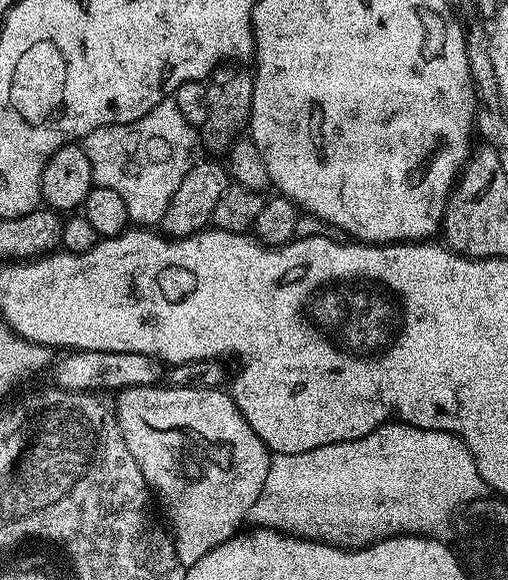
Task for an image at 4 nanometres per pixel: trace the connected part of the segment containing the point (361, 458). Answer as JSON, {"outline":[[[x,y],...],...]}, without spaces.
{"outline":[[[390,422],[388,424],[380,424],[379,427],[374,430],[371,434],[367,434],[363,438],[358,440],[344,440],[338,444],[332,444],[331,446],[319,446],[315,450],[307,450],[303,454],[283,454],[282,452],[276,453],[270,459],[269,469],[267,470],[267,482],[263,482],[263,490],[259,490],[259,498],[255,498],[255,506],[251,506],[249,515],[247,517],[248,523],[253,526],[260,526],[262,528],[274,528],[277,532],[288,532],[290,536],[299,536],[302,540],[320,540],[322,542],[331,542],[336,548],[348,548],[350,550],[355,548],[365,548],[368,544],[374,544],[377,540],[386,540],[389,536],[428,536],[432,537],[437,534],[437,531],[444,526],[445,523],[450,523],[451,517],[460,512],[466,504],[471,503],[472,500],[480,500],[486,495],[487,489],[483,478],[479,474],[479,470],[475,466],[475,458],[471,458],[471,454],[467,450],[467,446],[461,441],[458,436],[453,436],[449,432],[444,430],[427,430],[426,428],[416,428],[410,424],[399,424],[396,422]]]}

